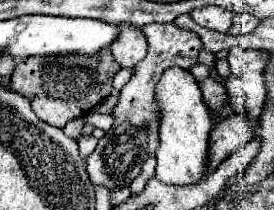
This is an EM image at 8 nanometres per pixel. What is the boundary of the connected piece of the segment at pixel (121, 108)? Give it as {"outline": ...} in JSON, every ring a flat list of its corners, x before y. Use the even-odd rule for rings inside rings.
{"outline":[[174,22,172,24,148,24,148,26,142,26,142,32,144,32,144,36,148,40,148,54,146,54,146,58,142,62,138,62,138,66,134,66,132,80,120,90,118,104,116,104,116,108,112,112,114,126,110,128,110,132,106,132,104,138,98,140,96,150,86,160,86,170,88,170,90,182,94,186,106,186,108,190,116,190,118,186,128,186,140,174,140,166,144,164,148,154,154,154,156,148,158,148,158,106,154,104,154,88,156,88,162,72,166,68,170,68,170,66,180,66,180,68,188,70,190,66,196,64,198,52,202,48,202,42,194,32,182,30]]}

